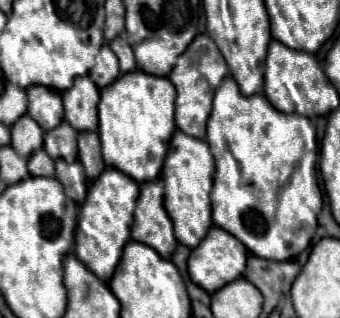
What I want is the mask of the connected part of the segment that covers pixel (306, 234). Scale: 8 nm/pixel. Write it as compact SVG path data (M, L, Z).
M231 75L215 91L213 111L207 121L207 143L215 157L215 175L211 189L213 223L233 237L241 239L249 253L287 261L297 257L311 241L317 229L317 215L323 207L323 195L317 181L317 137L307 117L277 111L265 95L243 95Z

